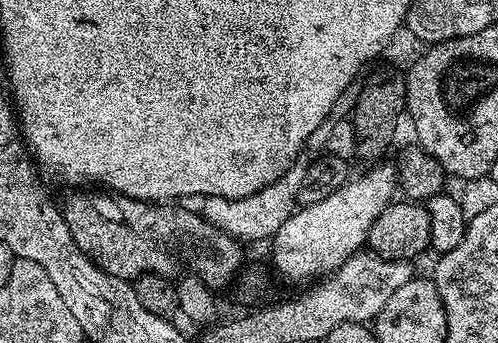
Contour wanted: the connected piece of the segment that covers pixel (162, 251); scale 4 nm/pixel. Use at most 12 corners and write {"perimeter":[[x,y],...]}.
{"perimeter":[[75,189],[63,220],[118,279],[184,263],[212,289],[240,240],[178,205]]}

